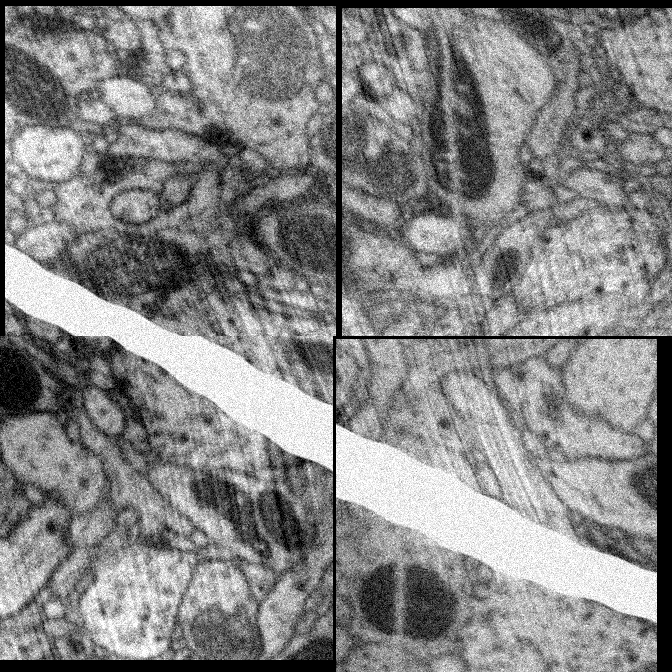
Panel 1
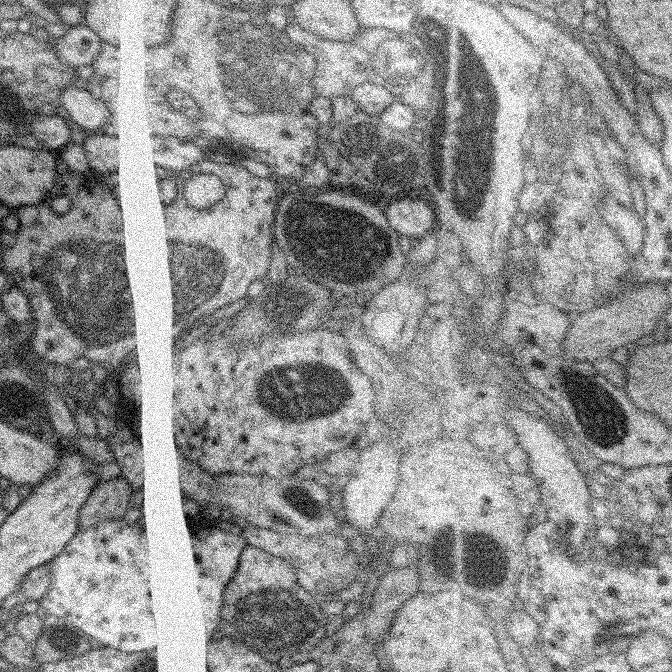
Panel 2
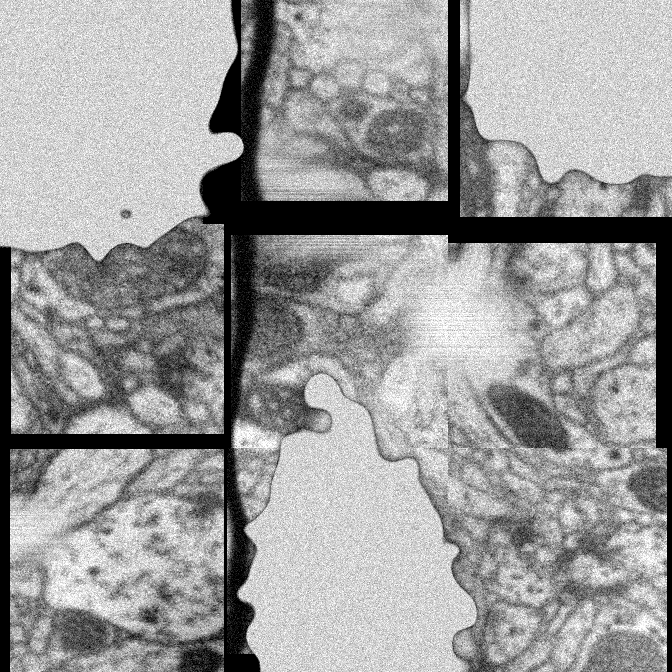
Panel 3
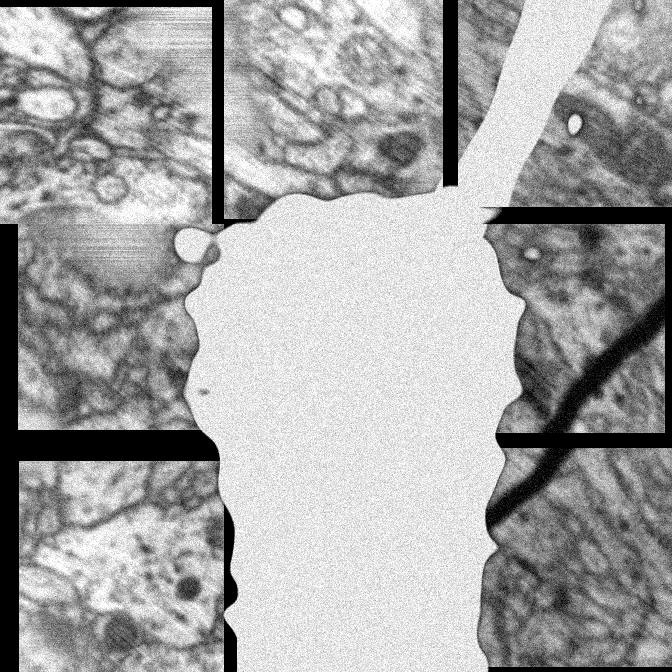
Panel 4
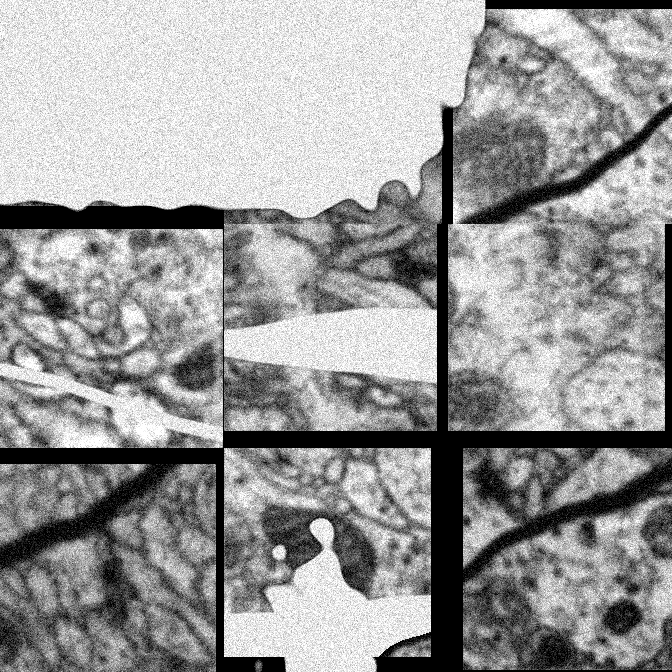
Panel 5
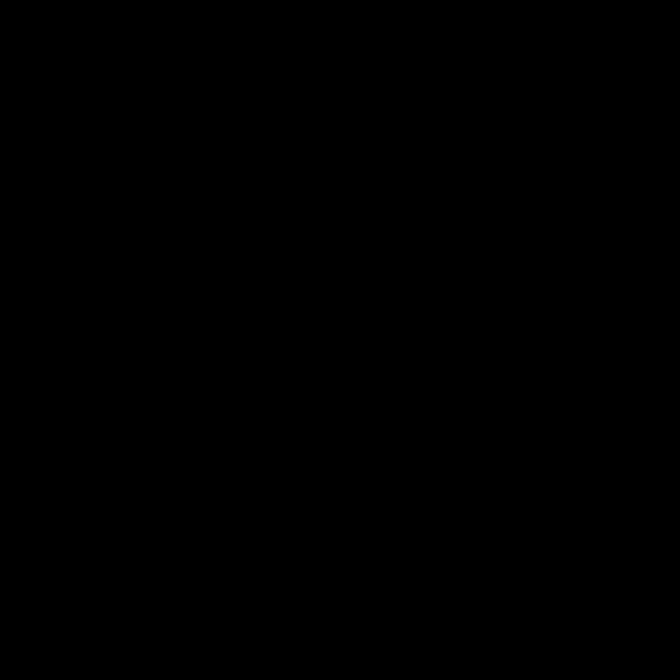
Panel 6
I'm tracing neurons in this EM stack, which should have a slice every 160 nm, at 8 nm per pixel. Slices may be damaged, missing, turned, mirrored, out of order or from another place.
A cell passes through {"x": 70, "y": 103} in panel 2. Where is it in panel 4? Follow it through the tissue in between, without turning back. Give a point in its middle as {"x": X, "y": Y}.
{"x": 49, "y": 104}

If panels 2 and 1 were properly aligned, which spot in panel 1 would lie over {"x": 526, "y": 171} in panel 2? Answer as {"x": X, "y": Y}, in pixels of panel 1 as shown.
{"x": 536, "y": 174}

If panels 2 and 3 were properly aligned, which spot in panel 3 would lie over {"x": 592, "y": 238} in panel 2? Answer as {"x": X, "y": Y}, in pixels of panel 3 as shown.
{"x": 560, "y": 257}

